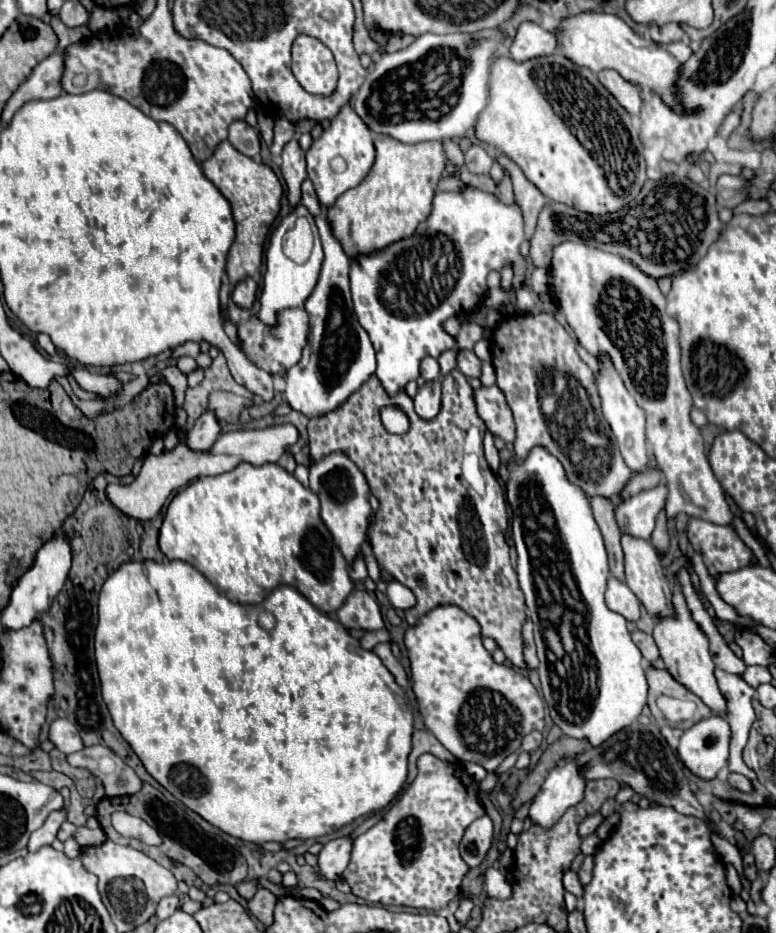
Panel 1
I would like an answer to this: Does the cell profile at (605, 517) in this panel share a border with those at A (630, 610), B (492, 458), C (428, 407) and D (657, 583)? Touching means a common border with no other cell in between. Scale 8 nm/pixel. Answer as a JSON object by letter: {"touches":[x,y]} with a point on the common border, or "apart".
{"A":{"touches":[616,577]},"B":"apart","C":"apart","D":{"touches":[622,556]}}

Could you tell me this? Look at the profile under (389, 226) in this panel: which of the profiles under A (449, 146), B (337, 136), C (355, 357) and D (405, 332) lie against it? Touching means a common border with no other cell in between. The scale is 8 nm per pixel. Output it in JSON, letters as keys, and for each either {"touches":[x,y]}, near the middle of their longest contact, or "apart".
{"A":{"touches":[443,150]},"B":{"touches":[363,177]},"C":{"touches":[335,237]},"D":{"touches":[402,238]}}

